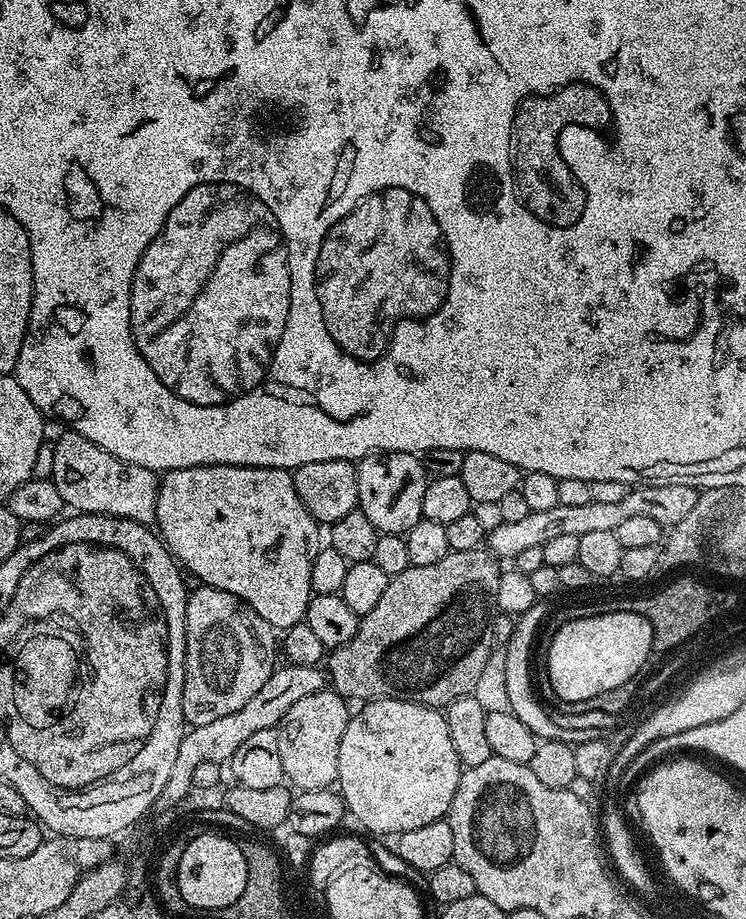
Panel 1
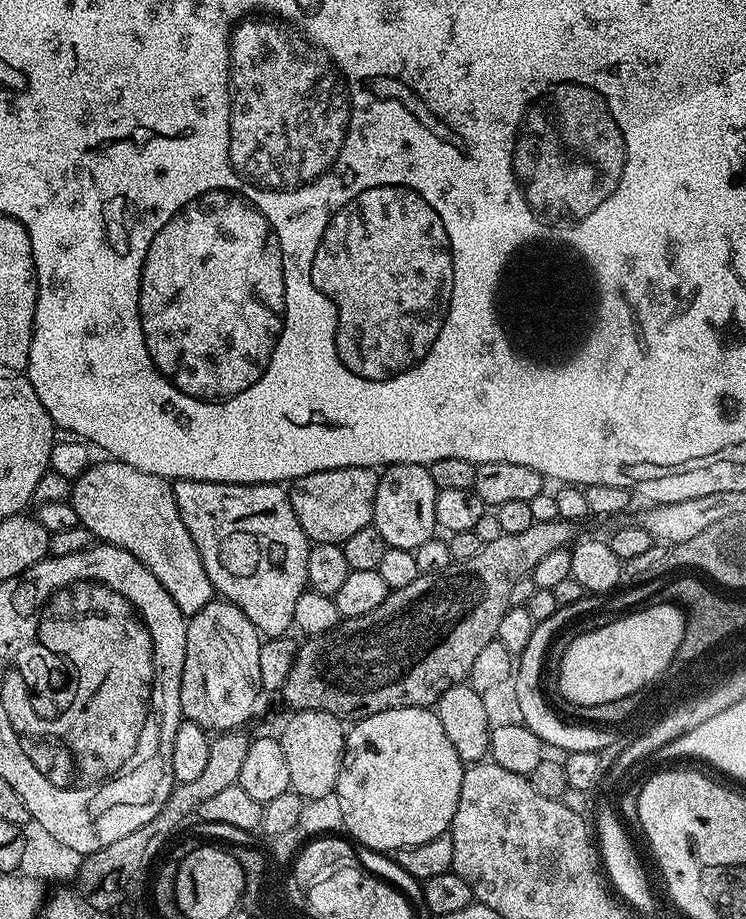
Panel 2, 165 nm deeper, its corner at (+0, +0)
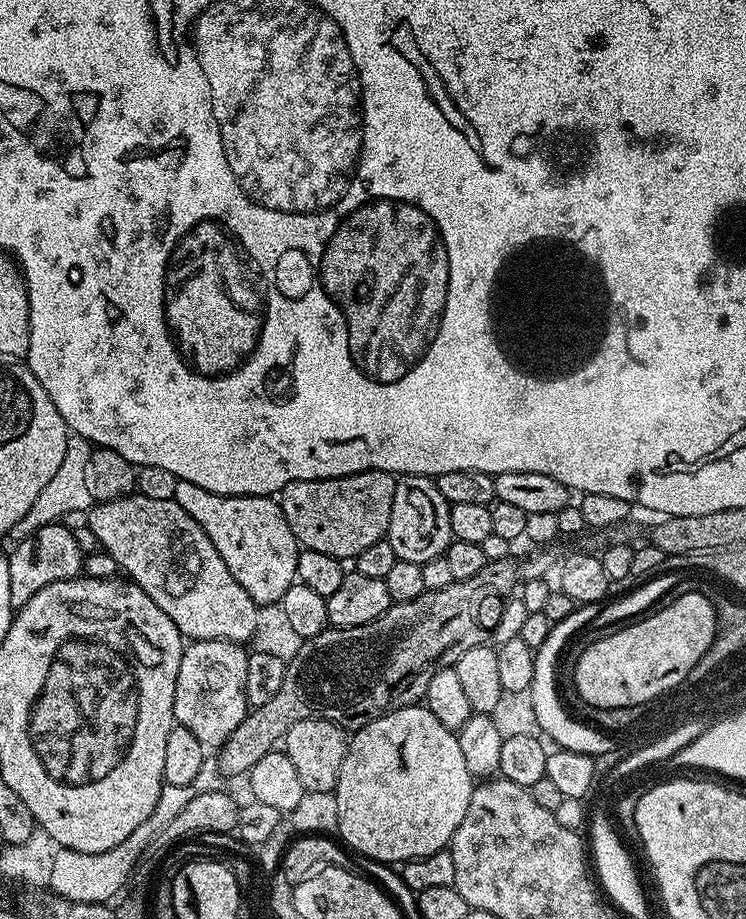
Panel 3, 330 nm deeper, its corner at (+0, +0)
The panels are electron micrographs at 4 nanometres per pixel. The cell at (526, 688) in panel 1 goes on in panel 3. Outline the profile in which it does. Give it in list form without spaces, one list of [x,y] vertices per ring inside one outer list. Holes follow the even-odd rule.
[[[590,603],[584,604],[568,615],[566,618],[553,623],[552,630],[550,634],[546,636],[546,640],[542,642],[542,646],[536,648],[535,651],[535,660],[534,660],[534,675],[531,678],[531,686],[529,692],[531,694],[531,701],[534,705],[534,715],[537,717],[538,726],[541,733],[551,742],[554,742],[553,745],[556,745],[559,748],[564,748],[570,750],[572,753],[584,753],[587,756],[598,757],[604,753],[611,753],[615,751],[616,745],[614,745],[613,740],[609,737],[609,733],[602,731],[601,729],[595,728],[593,725],[574,717],[569,709],[565,706],[565,703],[562,701],[561,691],[558,687],[558,675],[557,669],[561,661],[563,652],[566,650],[569,642],[584,628],[588,625],[591,625],[598,616],[601,610],[601,603]]]

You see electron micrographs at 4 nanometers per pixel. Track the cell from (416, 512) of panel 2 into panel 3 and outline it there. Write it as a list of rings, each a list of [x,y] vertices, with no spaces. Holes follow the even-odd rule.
[[[400,476],[394,486],[394,506],[390,506],[390,526],[386,537],[390,546],[394,546],[396,559],[421,565],[443,556],[444,551],[454,539],[450,530],[449,507],[446,498],[442,498],[442,494],[438,494],[438,486],[433,477]]]

